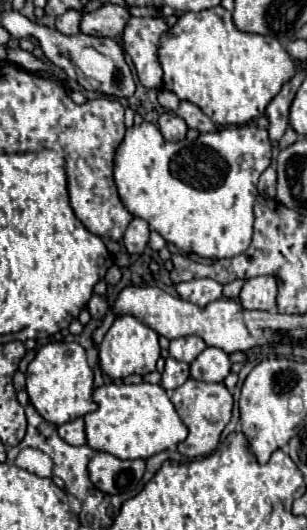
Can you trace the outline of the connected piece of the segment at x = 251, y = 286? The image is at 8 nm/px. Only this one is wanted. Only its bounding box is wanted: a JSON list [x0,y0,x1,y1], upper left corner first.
[239,276,277,310]

